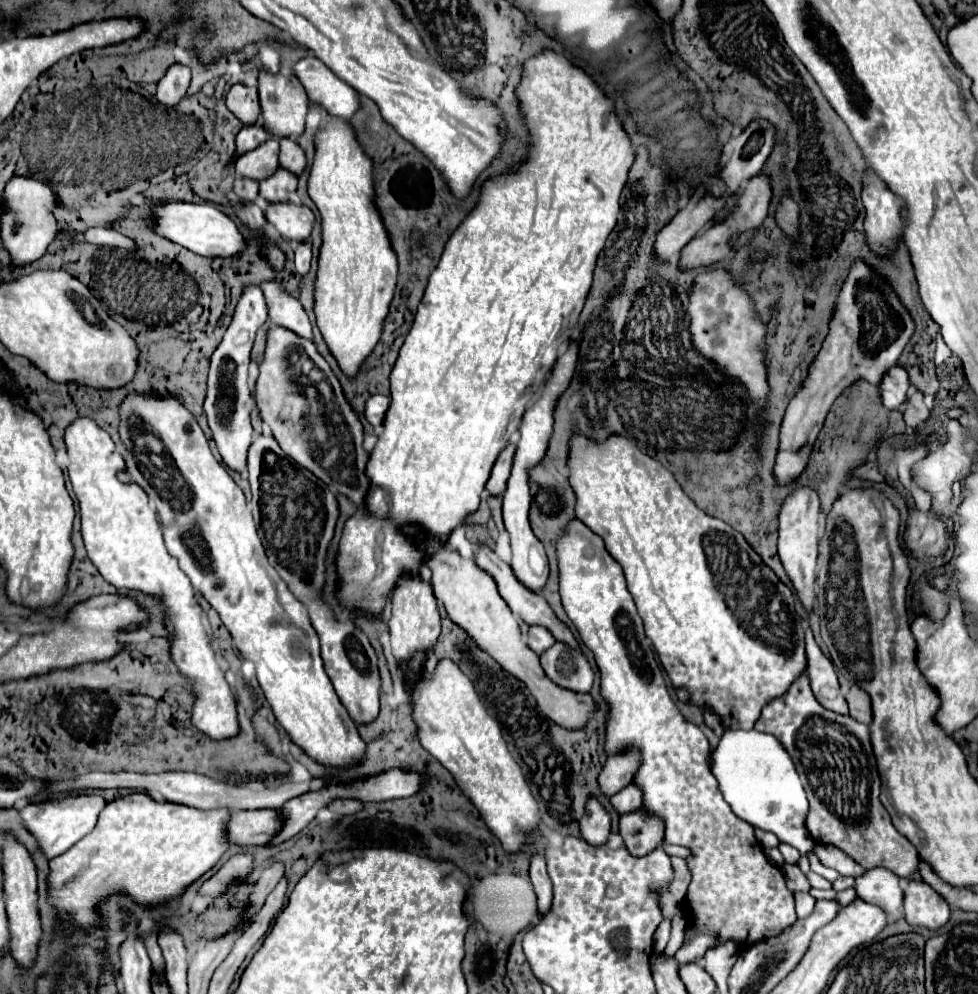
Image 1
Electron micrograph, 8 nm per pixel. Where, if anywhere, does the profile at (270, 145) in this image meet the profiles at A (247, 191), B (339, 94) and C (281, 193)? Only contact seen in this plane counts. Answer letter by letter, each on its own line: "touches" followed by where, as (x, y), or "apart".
A: touches (248, 177)
B: apart
C: touches (270, 175)

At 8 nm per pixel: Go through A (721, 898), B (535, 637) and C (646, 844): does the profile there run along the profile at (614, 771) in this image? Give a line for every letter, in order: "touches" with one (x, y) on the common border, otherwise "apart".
A: touches (637, 760)
B: apart
C: apart

